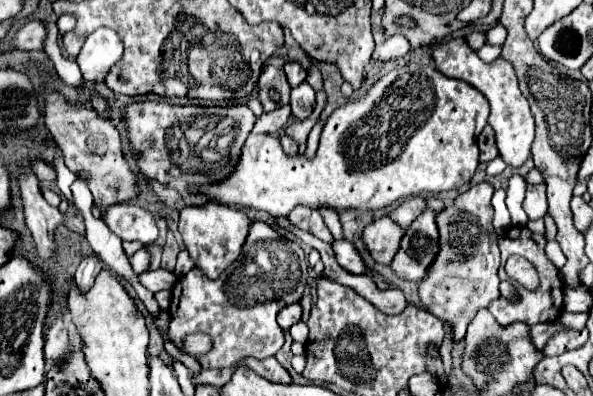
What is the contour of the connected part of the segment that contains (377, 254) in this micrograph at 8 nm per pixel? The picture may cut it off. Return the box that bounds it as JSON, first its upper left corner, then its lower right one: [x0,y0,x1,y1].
[362,216,404,264]

